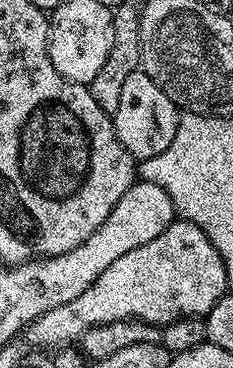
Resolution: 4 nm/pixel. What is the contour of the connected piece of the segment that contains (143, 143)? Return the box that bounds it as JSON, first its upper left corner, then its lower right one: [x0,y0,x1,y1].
[111,69,179,161]

